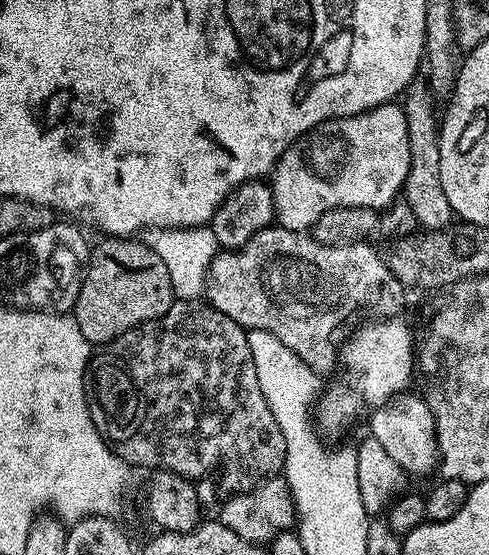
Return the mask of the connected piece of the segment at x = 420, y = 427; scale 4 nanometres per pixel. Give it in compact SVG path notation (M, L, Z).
M410 390L399 392L397 396L391 397L386 403L373 409L368 416L368 421L370 420L369 435L376 442L380 442L380 446L384 446L384 451L394 459L396 466L402 468L403 473L422 474L430 471L433 473L438 460L434 415L421 395L414 393L413 396L412 393L413 391Z

